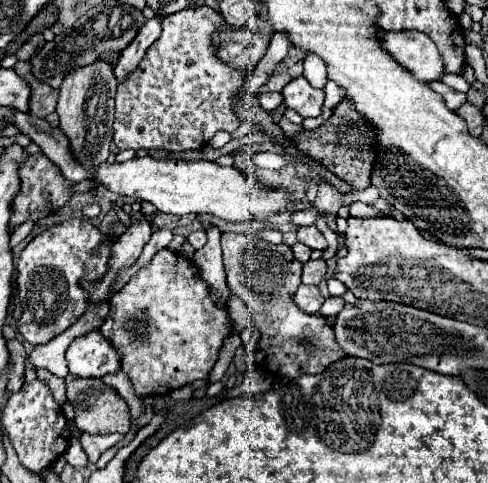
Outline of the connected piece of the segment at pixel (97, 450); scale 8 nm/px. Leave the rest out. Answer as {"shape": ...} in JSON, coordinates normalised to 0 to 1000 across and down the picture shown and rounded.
{"shape":[[[168,896],[164,901],[164,917],[172,925],[172,934],[180,938],[180,950],[184,959],[197,959],[205,950],[205,942],[234,925],[242,913],[250,913],[256,901],[250,899],[223,899],[223,901],[180,901],[180,896]]]}

